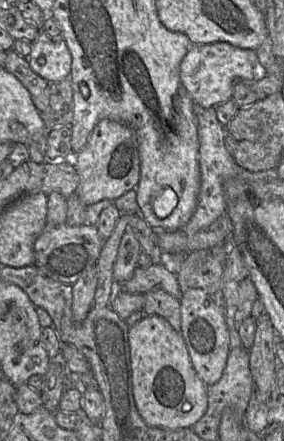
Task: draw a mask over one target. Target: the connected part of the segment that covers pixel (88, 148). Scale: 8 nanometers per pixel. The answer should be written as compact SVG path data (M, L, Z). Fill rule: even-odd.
M111 119L100 120L92 130L83 149L72 156L72 163L79 176L75 194L85 205L103 199L114 201L130 190L136 189L140 179L140 156L134 131Z

